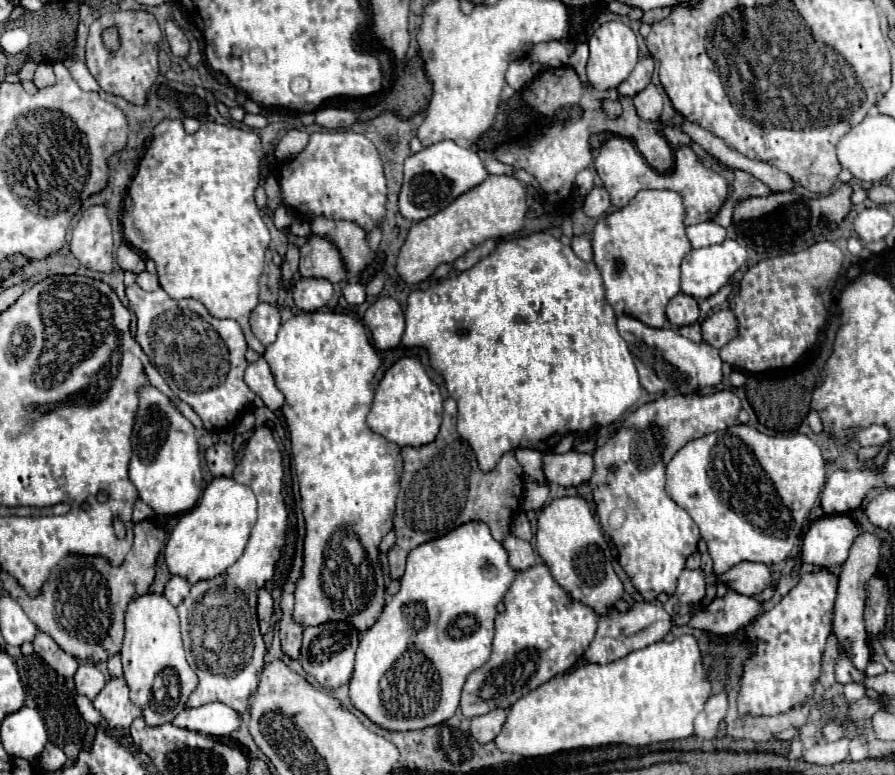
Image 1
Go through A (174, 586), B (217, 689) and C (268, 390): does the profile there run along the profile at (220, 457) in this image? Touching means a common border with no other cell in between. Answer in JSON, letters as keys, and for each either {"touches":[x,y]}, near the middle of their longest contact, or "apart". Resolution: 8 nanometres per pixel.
{"A":"apart","B":{"touches":[235,466]},"C":"apart"}

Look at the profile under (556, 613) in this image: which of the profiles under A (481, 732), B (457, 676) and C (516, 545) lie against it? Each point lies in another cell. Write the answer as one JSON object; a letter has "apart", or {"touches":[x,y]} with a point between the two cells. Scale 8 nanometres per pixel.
{"A":{"touches":[490,711]},"B":{"touches":[482,665]},"C":{"touches":[527,568]}}

